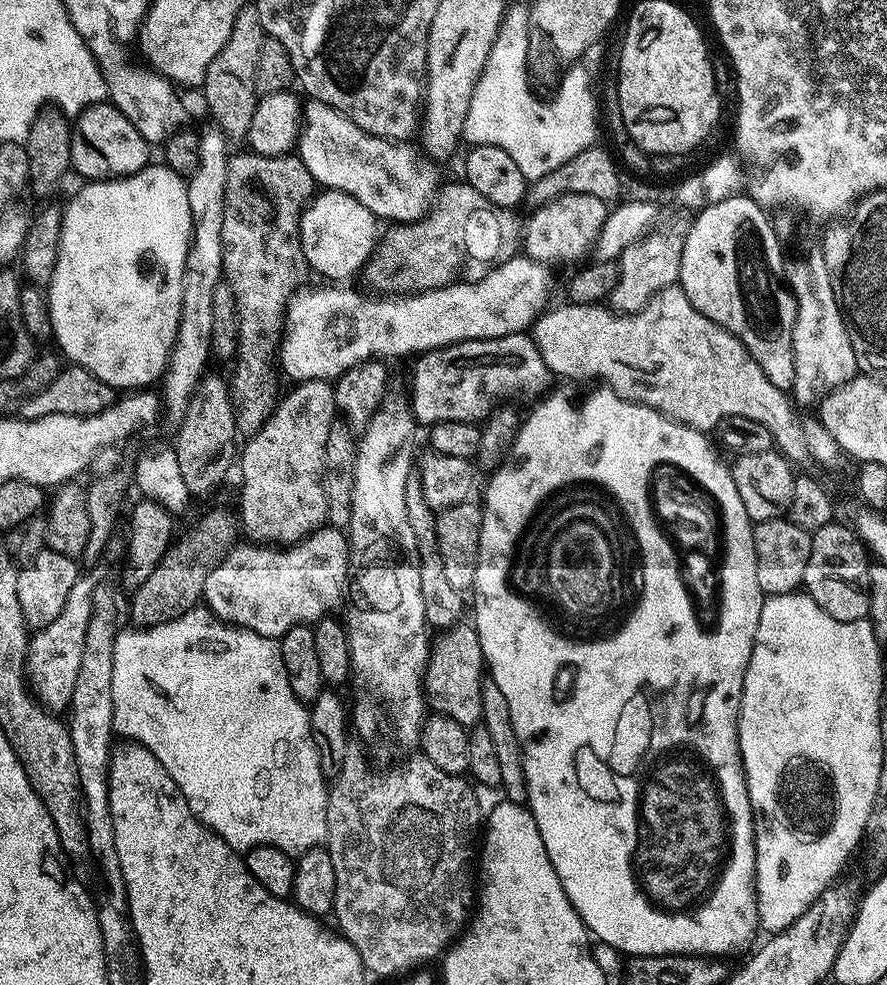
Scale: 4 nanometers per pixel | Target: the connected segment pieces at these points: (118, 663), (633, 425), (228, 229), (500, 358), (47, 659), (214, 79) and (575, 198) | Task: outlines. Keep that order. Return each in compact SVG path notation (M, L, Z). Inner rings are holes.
M197 606L191 612L184 613L173 620L151 626L140 626L134 631L121 630L113 644L113 682L112 682L112 727L121 737L135 740L149 748L162 762L164 769L174 778L174 782L182 790L190 810L203 822L207 828L217 832L235 852L247 853L248 849L257 844L273 844L289 854L305 852L325 843L326 806L328 805L328 789L324 771L320 769L320 759L316 743L312 737L312 722L310 712L300 699L292 693L293 681L288 680L284 673L285 657L282 655L279 643L273 638L263 637L249 629L225 623L212 611L204 606ZM251 784L256 788L268 788L261 800L253 802L249 808L240 808L240 800L236 795L241 792L248 796L252 792Z
M596 386L596 387L598 387L598 388L596 388L596 389L594 389L594 390L593 390L593 392L592 392L592 393L590 393L590 394L589 394L589 396L588 396L588 397L586 397L586 398L585 398L585 400L584 400L584 401L582 401L582 402L581 402L581 404L579 404L579 402L578 402L578 401L576 401L576 400L571 400L571 398L570 398L570 397L568 397L568 396L567 396L567 394L566 394L566 393L564 393L564 392L552 392L552 391L549 391L549 392L548 392L548 393L547 393L547 395L545 395L545 396L544 396L544 397L543 397L543 399L541 399L541 400L540 400L540 401L539 401L539 403L537 403L537 404L536 404L536 405L535 405L535 407L536 407L536 406L537 406L537 408L536 408L536 409L534 409L534 410L533 410L533 412L532 412L532 413L530 413L530 414L529 414L529 416L528 416L528 417L527 417L527 416L526 416L526 415L525 415L525 416L524 416L524 417L523 417L523 420L522 420L522 423L521 423L521 425L520 425L520 427L519 427L519 429L518 429L518 431L517 431L517 434L516 434L516 441L514 441L514 442L513 442L513 443L512 443L512 451L511 451L511 453L510 453L510 455L509 455L509 457L508 457L508 459L507 459L507 460L505 460L505 461L504 461L504 463L503 463L503 465L502 465L502 466L501 466L501 467L499 467L499 468L497 468L497 469L495 469L495 471L493 471L493 472L492 472L492 473L491 473L491 476L492 476L492 481L490 481L490 482L489 482L489 484L488 484L488 489L486 489L486 490L485 490L485 492L484 492L484 500L483 500L483 499L482 499L482 504L483 504L483 507L484 507L484 508L485 508L485 509L488 509L488 510L490 510L490 508L496 508L496 507L498 507L498 506L499 506L499 504L504 504L504 503L506 503L506 502L507 502L507 500L508 500L508 495L510 495L510 494L511 494L511 492L520 492L520 504L521 504L521 506L522 506L522 507L524 507L524 508L525 508L525 510L526 510L526 512L525 512L525 513L528 513L528 514L531 514L531 513L533 513L533 512L535 512L535 510L536 510L536 507L535 507L535 506L534 506L534 502L535 502L535 500L540 500L540 496L544 496L544 492L548 492L548 488L552 488L552 484L560 484L560 480L585 480L585 481L586 481L586 482L603 482L603 484L605 484L605 486L606 486L606 490L607 490L607 491L608 491L608 494L609 494L609 497L611 497L611 499L612 499L612 500L613 500L613 501L615 501L615 503L616 503L616 500L617 500L617 502L618 502L618 503L620 503L620 504L617 504L617 505L618 505L618 508L619 508L619 511L621 511L621 512L625 512L625 514L626 514L626 515L627 515L627 516L628 516L628 517L631 517L631 522L632 522L632 524L635 524L635 528L637 528L637 531L638 531L638 533L639 533L639 534L640 534L640 537L642 537L642 538L643 538L643 539L644 539L644 540L645 540L645 541L646 541L646 542L645 542L645 543L644 543L644 545L643 545L643 547L644 547L644 556L600 556L600 552L596 552L596 556L588 556L588 552L575 552L575 553L561 553L561 554L560 554L560 555L559 555L559 556L556 556L556 555L554 555L554 554L551 554L551 553L548 553L548 552L512 552L512 547L514 547L514 545L515 545L515 544L516 544L516 540L515 540L515 539L512 539L512 538L509 538L509 537L508 537L508 538L507 538L507 536L508 536L508 528L507 528L507 526L506 526L506 525L504 525L504 524L503 524L503 522L502 522L502 521L500 521L500 520L492 520L492 518L488 518L488 519L485 519L485 522L484 522L484 525L483 525L483 528L482 528L482 530L481 530L481 532L480 532L480 551L479 551L479 552L478 552L478 554L477 554L477 564L476 564L476 577L475 577L475 587L474 587L474 595L475 595L475 594L476 594L476 621L474 621L474 627L475 627L475 629L476 629L476 633L477 633L477 634L478 634L478 638L479 638L479 639L480 639L480 645L481 645L481 646L482 646L482 654L483 654L483 655L484 655L484 663L485 663L485 665L487 665L487 667L488 667L488 668L489 668L489 669L490 669L490 672L491 672L491 668L492 668L492 676L490 676L490 680L491 680L491 683L493 683L493 684L496 684L496 685L497 685L497 686L498 686L498 690L502 690L502 695L504 695L504 696L505 696L505 697L506 697L506 706L510 706L510 722L511 722L511 723L512 723L512 725L513 725L513 726L514 726L514 734L518 734L518 742L519 742L519 743L520 743L520 749L521 749L521 750L522 750L522 754L523 754L523 755L524 755L524 773L525 773L525 774L526 774L526 786L527 786L527 787L528 787L528 798L527 798L527 801L526 801L526 804L527 804L527 807L528 807L528 808L529 808L529 809L530 809L530 811L531 811L531 814L532 814L532 817L533 817L533 818L534 818L534 822L535 822L535 823L536 823L536 825L537 825L537 826L538 826L538 834L542 834L542 842L543 842L543 843L544 843L544 845L545 845L545 846L546 846L546 854L550 854L550 862L551 862L551 863L552 863L552 865L553 865L553 866L554 866L554 870L555 870L555 871L556 871L556 873L557 873L557 874L558 874L558 878L559 878L559 879L560 879L560 881L561 881L561 882L562 882L562 890L566 890L566 898L570 898L570 902L571 902L571 903L572 903L572 905L573 905L573 906L574 906L574 910L575 910L575 911L576 911L576 913L577 913L577 914L579 914L579 915L580 915L580 917L581 917L581 918L582 918L582 922L583 922L583 923L584 923L584 927L585 927L585 928L587 928L587 929L588 929L588 931L589 931L589 933L591 933L591 935L592 935L592 936L593 936L593 937L595 937L595 939L596 939L596 936L597 936L597 938L598 938L598 939L600 939L600 940L601 940L601 942L602 942L602 943L604 943L604 944L609 944L609 946L610 946L610 947L612 947L612 948L617 948L617 950L618 950L618 951L620 951L620 952L628 952L628 953L627 953L627 955L628 955L628 956L629 956L629 957L633 957L633 956L705 956L705 957L707 957L707 958L724 958L724 957L727 957L727 955L726 955L726 954L727 954L727 952L736 952L736 951L738 951L738 950L739 950L739 948L744 948L744 947L746 947L746 946L747 946L747 944L748 944L748 943L750 943L750 942L751 942L751 940L752 940L752 939L754 939L754 938L755 938L755 936L756 936L756 932L757 932L757 933L758 933L758 929L759 929L759 928L760 928L760 915L759 915L759 914L758 914L758 906L757 906L757 905L756 905L756 841L755 841L755 839L754 839L754 817L753 817L753 814L752 814L752 797L751 797L751 796L749 796L749 795L748 795L748 784L747 784L747 782L746 782L746 781L744 781L744 763L742 763L742 761L741 761L741 760L740 760L740 739L739 739L739 738L738 738L738 734L737 734L737 733L736 733L736 727L737 727L737 726L738 726L738 718L739 718L739 717L740 717L740 703L741 703L741 702L742 702L742 690L743 690L743 689L744 689L744 675L745 675L745 674L746 674L746 666L747 666L747 665L748 665L748 663L749 663L749 662L750 662L750 654L751 654L751 653L752 653L752 647L753 647L753 646L754 646L754 642L755 642L755 641L756 641L756 631L757 631L757 630L758 630L758 618L759 618L759 617L760 617L760 611L761 611L761 610L762 610L762 606L763 606L763 605L764 605L764 602L765 602L765 599L766 599L766 596L765 596L765 593L763 593L763 592L761 592L761 590L760 590L760 587L759 587L759 586L758 586L758 584L748 584L748 583L747 583L747 582L746 582L746 581L747 581L747 580L748 580L748 576L758 576L758 566L757 566L757 565L756 565L756 555L755 555L755 554L754 554L754 534L753 534L753 533L752 533L752 530L753 530L753 527L754 527L754 523L753 523L753 522L752 522L752 520L751 520L751 518L750 518L750 516L749 516L749 515L748 515L748 514L747 514L747 512L746 512L746 509L745 509L745 503L744 503L744 502L742 502L742 497L741 497L741 495L739 495L739 494L738 494L738 487L737 487L737 486L735 486L735 484L734 484L734 478L733 478L733 477L732 477L732 476L731 476L731 467L729 467L729 465L728 465L728 464L727 464L727 463L725 463L725 464L723 464L723 462L722 462L722 461L720 461L720 460L719 460L719 458L718 458L718 457L716 457L716 448L717 448L717 445L716 445L716 444L715 444L715 443L713 443L713 441L712 441L712 440L711 440L711 439L709 439L709 440L710 440L710 441L708 441L708 440L707 440L707 438L709 438L709 437L708 437L708 436L707 436L707 435L705 435L705 433L704 433L704 432L703 432L703 431L700 431L700 430L699 430L699 429L697 429L697 428L691 428L691 426L689 426L689 425L684 425L684 424L680 424L680 423L676 423L676 422L675 422L675 421L673 421L673 420L672 420L672 419L671 419L671 418L669 418L669 417L668 417L668 416L665 416L665 415L664 415L664 414L662 414L662 413L660 413L660 412L658 412L658 411L656 411L656 410L654 410L654 409L651 409L651 408L650 408L650 406L646 406L646 405L638 405L638 404L635 404L635 403L634 403L634 402L630 402L630 401L624 401L624 400L623 400L623 399L622 399L622 398L620 398L620 397L618 397L618 395L616 395L616 394L614 394L614 393L613 393L613 392L612 392L612 391L611 391L611 389L610 389L610 388L609 388L609 387L608 387L608 386ZM656 460L676 460L676 464L684 464L684 466L685 466L685 468L688 468L688 471L689 471L689 472L696 472L696 476L700 476L700 480L704 480L704 484L708 484L708 488L712 488L712 492L716 492L716 488L724 488L724 496L720 496L720 497L719 497L719 500L721 500L721 501L723 501L723 506L724 506L724 516L725 516L725 517L726 517L726 519L727 519L727 535L726 535L726 550L727 550L727 551L728 551L728 555L727 555L727 568L725 568L725 570L724 570L724 572L723 572L723 574L724 574L724 576L732 576L732 580L728 580L728 584L720 584L720 580L717 580L717 581L715 581L715 580L712 580L712 581L710 581L710 580L704 580L704 584L700 584L700 580L680 580L680 576L677 576L677 577L676 577L676 571L675 571L675 570L660 570L660 572L658 572L658 574L656 574L656 578L652 578L652 582L662 582L662 580L677 580L677 581L678 581L678 583L679 583L679 584L680 584L680 588L679 588L679 590L678 590L678 592L684 592L684 596L688 596L688 604L687 604L687 605L686 605L686 607L684 607L684 608L678 608L678 598L677 598L677 600L676 600L676 602L674 602L674 604L672 604L672 606L670 606L670 608L667 608L667 609L665 609L665 610L662 610L662 611L643 611L643 610L642 610L642 609L641 609L641 608L640 608L640 607L638 607L638 604L639 604L639 603L643 603L643 600L644 600L644 596L648 596L648 588L660 588L660 584L648 584L648 576L652 576L652 572L648 572L648 568L652 568L652 564L662 564L662 561L665 561L665 560L667 560L667 559L668 559L668 552L667 552L667 551L665 551L665 549L664 549L664 547L662 547L662 546L661 546L661 545L660 545L660 544L652 544L652 543L650 543L650 542L649 542L649 541L647 541L647 540L648 540L648 539L649 539L649 536L650 536L650 535L651 535L651 533L652 533L652 531L653 531L653 525L652 525L652 524L646 524L646 523L645 523L645 521L646 521L646 520L648 520L648 519L649 519L649 513L648 513L648 509L647 509L647 507L648 507L648 505L649 505L649 503L648 503L648 501L647 501L647 500L648 500L648 499L647 499L647 498L645 498L645 496L644 496L644 476L648 476L648 468L652 468L652 464L656 464ZM616 560L628 560L628 564L632 564L632 568L616 568ZM700 588L720 588L720 592L716 592L716 593L717 593L717 595L718 595L718 596L720 596L720 600L724 600L724 604L725 604L725 605L726 605L726 606L727 606L727 607L728 607L728 608L727 608L727 610L726 610L726 611L724 611L724 612L720 612L720 620L691 620L691 618L690 618L690 616L700 616L700 608L692 608L692 604L696 604L696 600L692 600L692 596L700 596Z
M251 150L243 151L237 156L236 153L229 155L226 166L221 246L223 248L222 280L233 292L239 325L239 339L236 342L234 363L231 365L233 366L232 378L230 377L228 384L228 393L231 396L236 431L241 437L247 438L258 430L262 430L262 426L272 417L272 411L276 409L282 396L278 343L282 338L286 307L297 291L296 271L305 267L304 251L300 245L300 216L304 213L306 202L311 201L317 191L318 185L296 154L259 156Z
M528 334L511 335L504 337L492 337L489 340L464 340L460 343L449 344L447 347L434 348L431 351L426 351L419 357L420 360L416 364L416 369L412 372L412 390L410 389L410 399L412 404L413 418L416 420L417 425L431 426L435 423L441 424L442 422L483 422L488 419L493 413L494 409L499 405L499 400L506 400L502 402L514 402L510 400L532 400L545 395L546 389L549 387L548 378L550 379L550 371L544 364L543 359L540 357L540 350L537 347L537 341Z
M81 575L68 593L58 618L37 631L29 641L26 659L28 686L40 706L53 714L60 714L60 711L65 711L71 705L73 687L83 664L91 585L91 577Z
M254 6L244 8L234 18L234 30L230 30L230 38L226 38L226 46L210 62L204 75L202 93L204 104L212 115L217 129L223 132L229 141L243 141L250 130L250 118L254 118L254 110L258 103L256 90L256 71L258 70L258 54L262 50L262 42L266 33L262 26L262 18L258 18L258 10Z
M571 192L570 194L566 194L565 196L559 196L557 200L551 200L551 202L549 202L548 204L543 204L540 208L535 209L535 211L533 211L531 215L529 215L532 217L529 218L528 228L526 224L526 231L523 233L522 236L523 251L526 253L529 259L539 261L540 264L544 266L550 265L549 263L564 264L567 262L567 260L576 260L579 258L579 256L586 255L588 251L590 250L591 252L593 251L594 245L600 238L600 233L603 230L604 220L607 219L609 211L610 211L609 205L605 203L605 201L599 200L598 198L594 198L590 194L574 194L573 192Z

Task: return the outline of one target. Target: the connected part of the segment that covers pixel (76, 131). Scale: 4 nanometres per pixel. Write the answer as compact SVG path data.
M111 102L89 104L82 109L71 125L71 141L71 171L85 176L83 179L88 182L112 182L141 172L150 164L148 140L134 130L130 118L126 118L126 114L119 112Z

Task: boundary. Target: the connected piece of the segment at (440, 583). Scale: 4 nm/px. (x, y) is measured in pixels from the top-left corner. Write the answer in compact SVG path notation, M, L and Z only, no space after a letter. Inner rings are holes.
M412 470L408 480L406 480L406 508L408 509L408 520L410 520L410 525L416 535L417 548L419 550L421 581L419 592L424 599L426 621L431 627L453 627L463 617L461 614L464 608L464 596L463 593L454 591L444 574L444 562L442 562L437 542L437 513L426 502L421 475L416 470Z

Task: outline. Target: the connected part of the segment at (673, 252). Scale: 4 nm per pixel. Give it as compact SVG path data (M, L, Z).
M668 224L665 228L656 226L633 242L618 257L619 280L610 295L610 304L617 313L638 312L644 308L655 293L652 288L662 291L673 287L678 280L678 261L684 245L685 225Z

